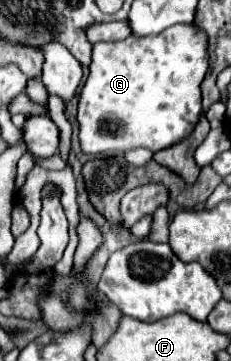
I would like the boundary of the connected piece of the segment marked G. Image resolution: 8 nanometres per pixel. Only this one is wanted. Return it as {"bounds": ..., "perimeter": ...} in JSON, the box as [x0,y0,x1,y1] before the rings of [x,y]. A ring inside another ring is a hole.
{"bounds":[77,23,209,153],"perimeter":[[[179,23],[155,37],[127,37],[113,43],[95,43],[89,75],[79,93],[77,123],[79,145],[83,153],[103,151],[131,151],[131,149],[167,149],[187,139],[203,115],[201,105],[201,81],[209,71],[207,33],[195,23]]]}

